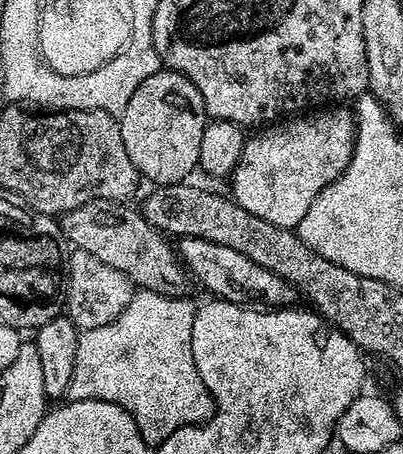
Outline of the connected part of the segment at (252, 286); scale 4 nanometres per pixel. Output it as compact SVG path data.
M186 236L180 241L179 255L186 273L196 283L198 280L210 292L210 297L229 300L233 304L264 306L270 310L298 303L299 293L296 288L291 287L283 278L279 278L279 274L263 270L259 262L251 262L251 258L239 254L239 250L231 250L231 246L219 246L219 242L207 242L203 238Z

